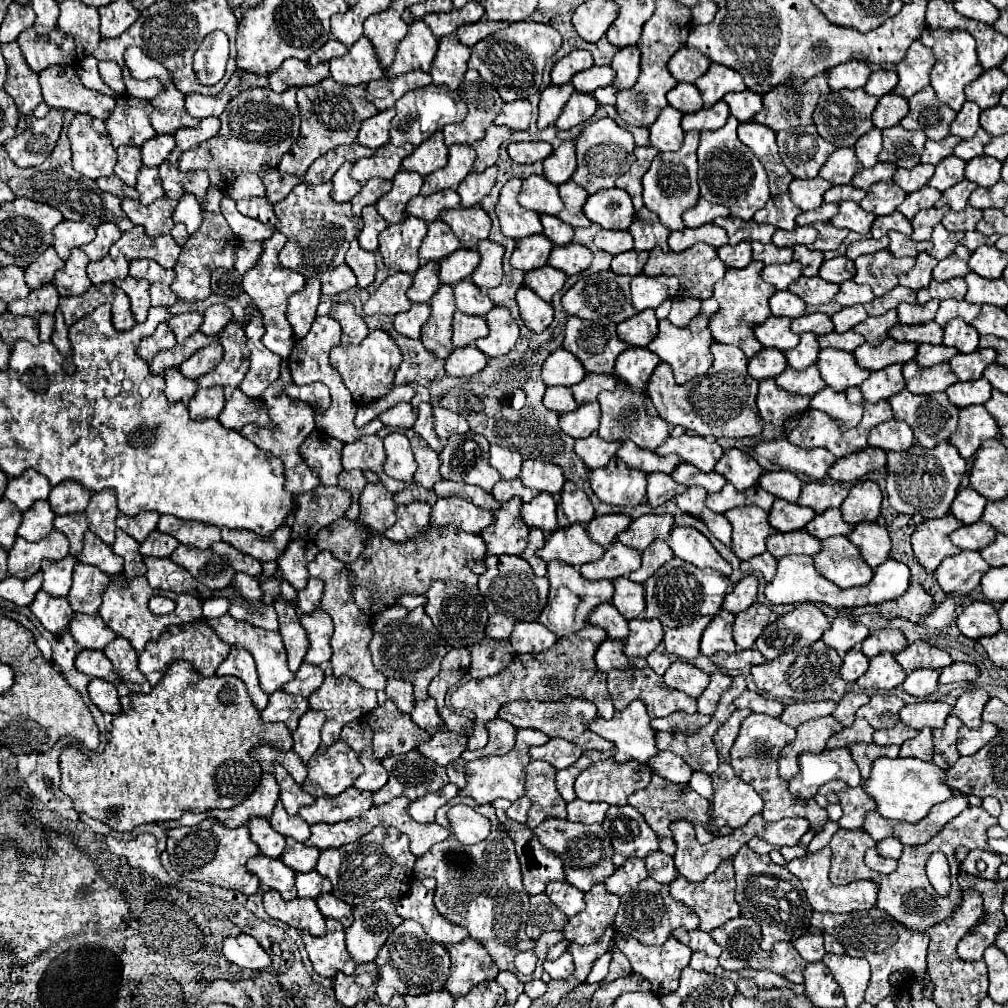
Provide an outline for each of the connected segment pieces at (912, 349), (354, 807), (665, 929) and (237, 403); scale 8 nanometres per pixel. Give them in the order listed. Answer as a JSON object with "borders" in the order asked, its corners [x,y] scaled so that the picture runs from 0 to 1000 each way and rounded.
{"borders":[[[[880,335],[872,343],[864,343],[858,339],[846,351],[850,355],[850,361],[854,361],[854,365],[868,369],[890,359],[896,361],[904,357],[908,349],[910,349],[910,341],[906,339],[888,339],[886,335]]],[[[346,782],[330,792],[314,792],[311,800],[301,800],[297,804],[297,810],[305,817],[316,817],[316,815],[332,817],[346,812],[354,812],[368,800],[370,800],[370,788]]],[[[642,871],[642,875],[636,875],[634,879],[630,879],[628,885],[616,889],[616,899],[610,909],[612,925],[616,925],[620,929],[628,929],[630,933],[634,933],[640,938],[646,938],[646,937],[656,938],[658,935],[664,933],[664,929],[670,921],[693,923],[693,911],[691,911],[691,907],[688,907],[688,903],[684,899],[680,899],[678,895],[674,895],[666,889],[664,877],[654,877],[654,875],[648,875],[648,871]]],[[[229,383],[223,385],[223,405],[215,417],[229,427],[239,427],[245,421],[253,421],[259,425],[273,423],[259,395],[245,395],[237,385]]]]}

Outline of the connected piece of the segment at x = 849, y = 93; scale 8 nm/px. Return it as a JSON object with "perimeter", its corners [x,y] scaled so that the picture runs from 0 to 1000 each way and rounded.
{"perimeter":[[[856,87],[824,89],[822,93],[816,93],[813,97],[813,101],[811,101],[811,107],[807,111],[809,127],[813,129],[814,137],[824,141],[826,145],[830,145],[830,147],[846,147],[848,141],[866,127],[864,111],[868,109],[870,101],[872,101],[872,97],[862,95]]]}

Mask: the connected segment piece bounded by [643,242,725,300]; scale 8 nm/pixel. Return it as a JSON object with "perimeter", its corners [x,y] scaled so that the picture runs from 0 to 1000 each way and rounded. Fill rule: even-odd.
{"perimeter":[[[688,242],[686,246],[678,248],[678,250],[656,250],[654,246],[648,246],[646,248],[646,254],[644,254],[644,260],[640,262],[638,270],[642,274],[670,274],[674,278],[674,288],[672,292],[674,294],[688,294],[691,298],[699,298],[699,296],[705,296],[707,292],[707,284],[711,278],[717,276],[719,272],[719,262],[715,260],[715,256],[711,254],[711,248],[703,242]]]}

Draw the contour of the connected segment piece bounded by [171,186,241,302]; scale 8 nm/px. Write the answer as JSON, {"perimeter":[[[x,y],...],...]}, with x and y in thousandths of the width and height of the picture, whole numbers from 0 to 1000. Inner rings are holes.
{"perimeter":[[[208,185],[205,188],[201,205],[201,219],[199,225],[188,234],[186,242],[180,246],[178,258],[174,262],[174,278],[170,282],[170,288],[176,292],[178,298],[184,300],[199,300],[209,294],[209,270],[213,266],[231,266],[233,264],[233,250],[239,244],[239,238],[227,228],[227,222],[223,220],[217,200],[221,196],[219,188],[211,188]]]}

